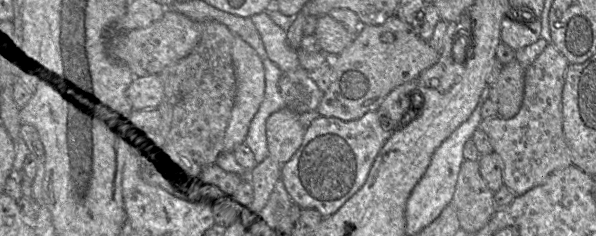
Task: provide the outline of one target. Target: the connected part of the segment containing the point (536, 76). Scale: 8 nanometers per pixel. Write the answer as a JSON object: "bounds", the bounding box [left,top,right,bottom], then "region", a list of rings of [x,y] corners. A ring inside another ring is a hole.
{"bounds":[479,44,573,196],"region":[[[548,44],[525,69],[524,98],[519,112],[510,119],[495,116],[479,124],[489,137],[493,152],[503,160],[504,185],[516,196],[543,184],[553,172],[573,165],[562,122],[562,93],[569,65],[565,56]]]}

